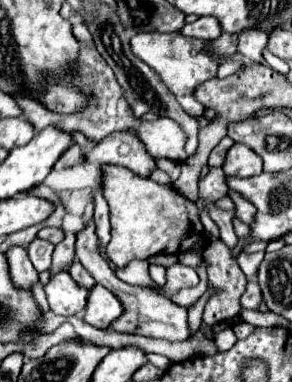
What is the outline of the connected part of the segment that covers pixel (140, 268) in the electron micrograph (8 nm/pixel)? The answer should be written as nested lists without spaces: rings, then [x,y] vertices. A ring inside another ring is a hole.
[[[138,259],[130,261],[126,265],[126,269],[116,269],[116,275],[130,285],[138,285],[138,287],[150,287],[154,291],[158,291],[160,287],[154,285],[152,281],[148,281],[148,261],[138,261]]]

